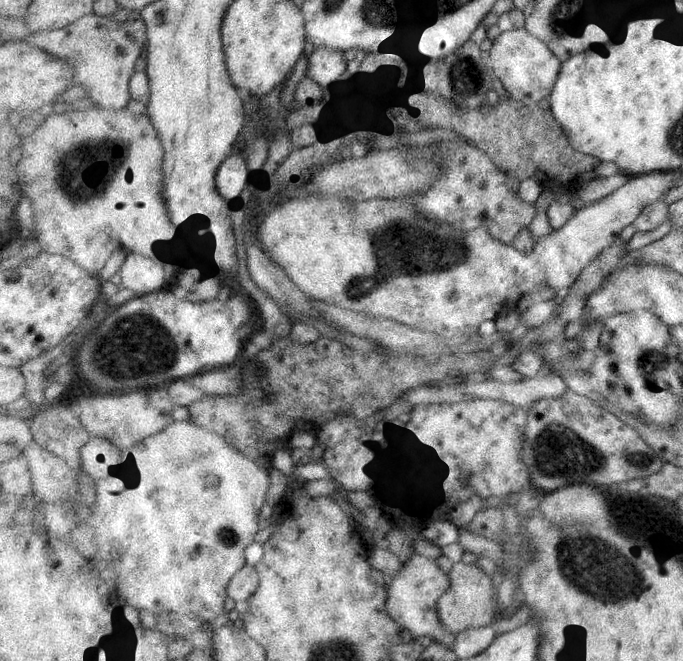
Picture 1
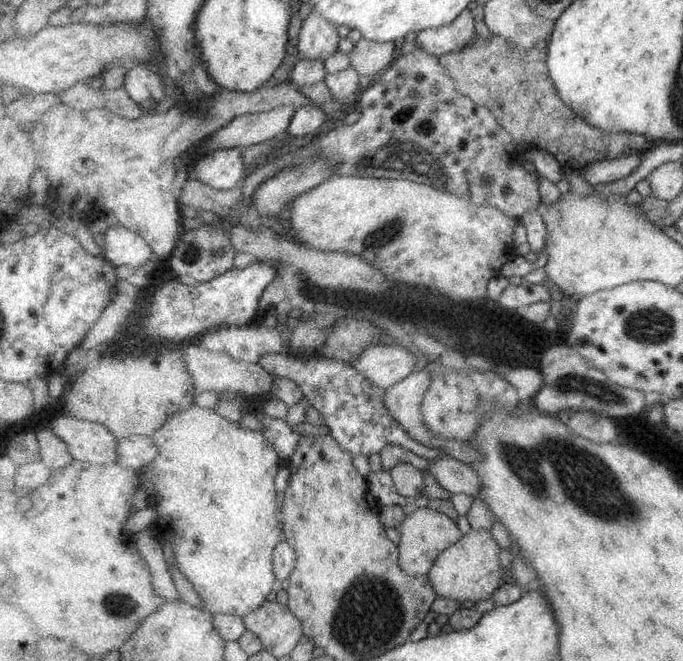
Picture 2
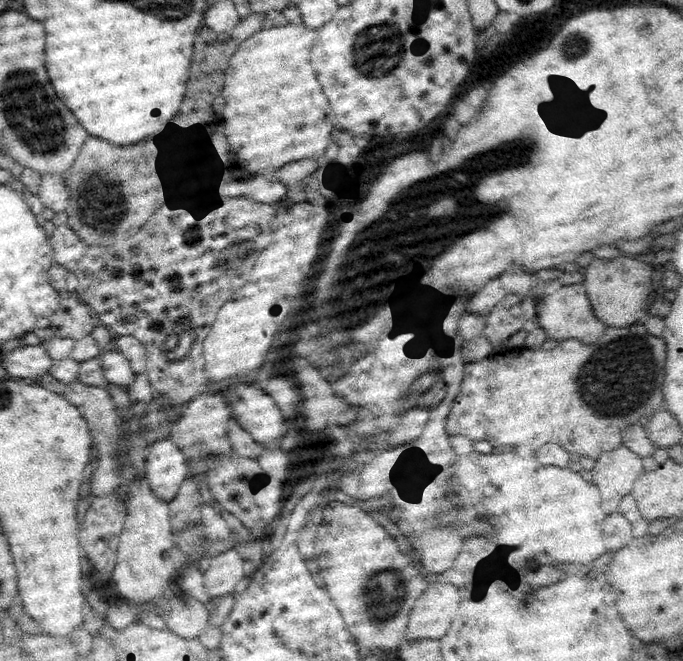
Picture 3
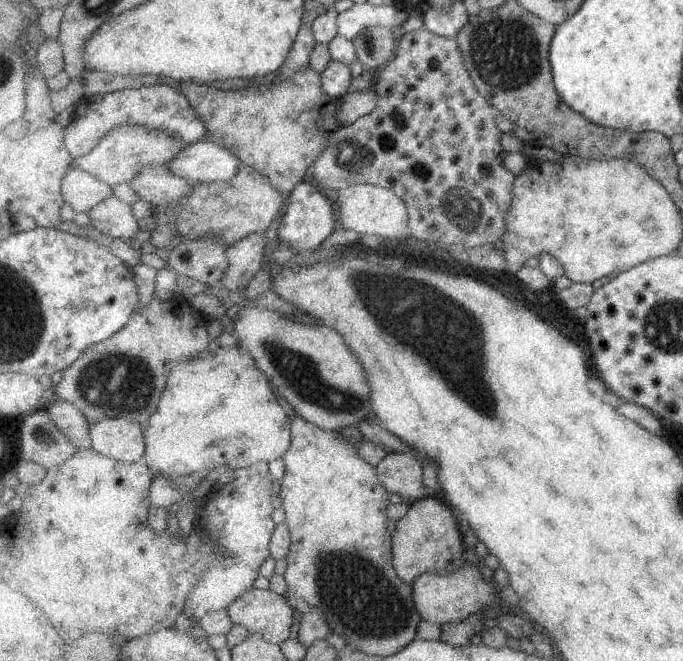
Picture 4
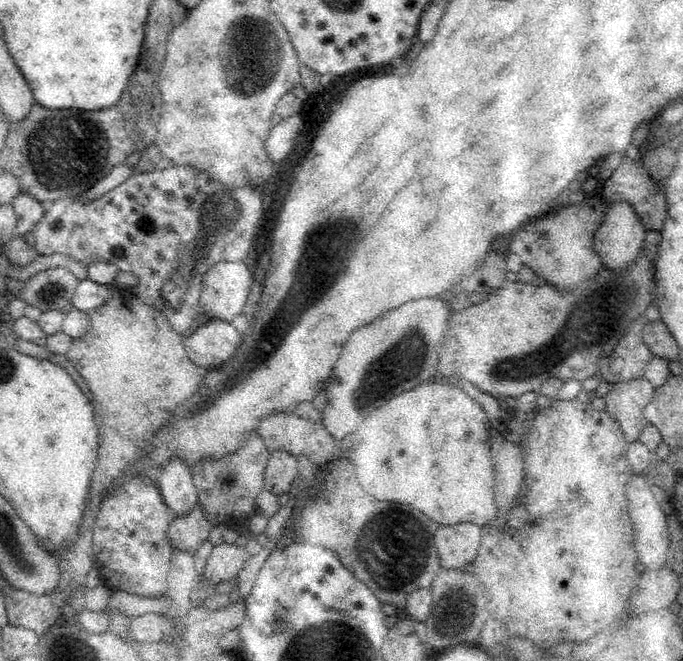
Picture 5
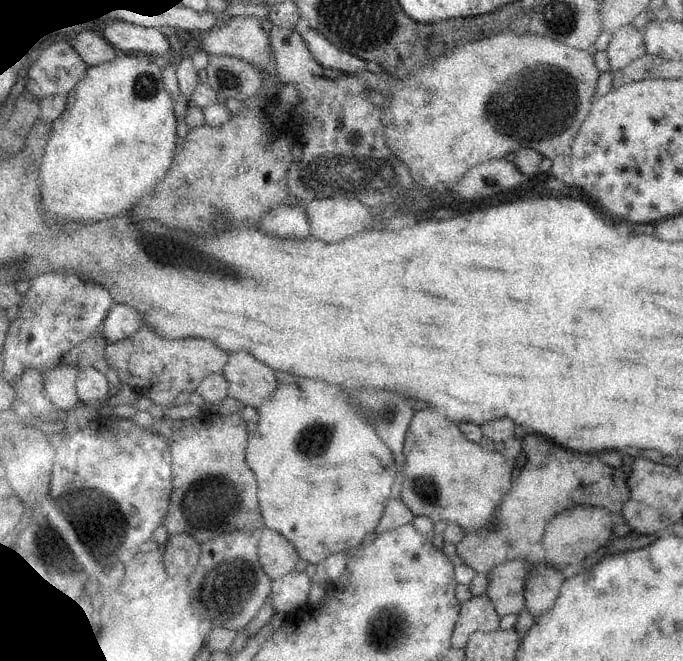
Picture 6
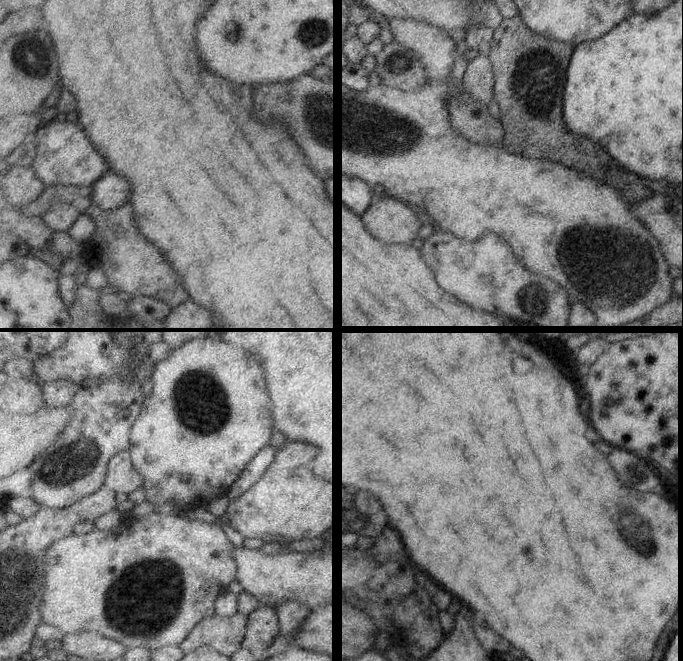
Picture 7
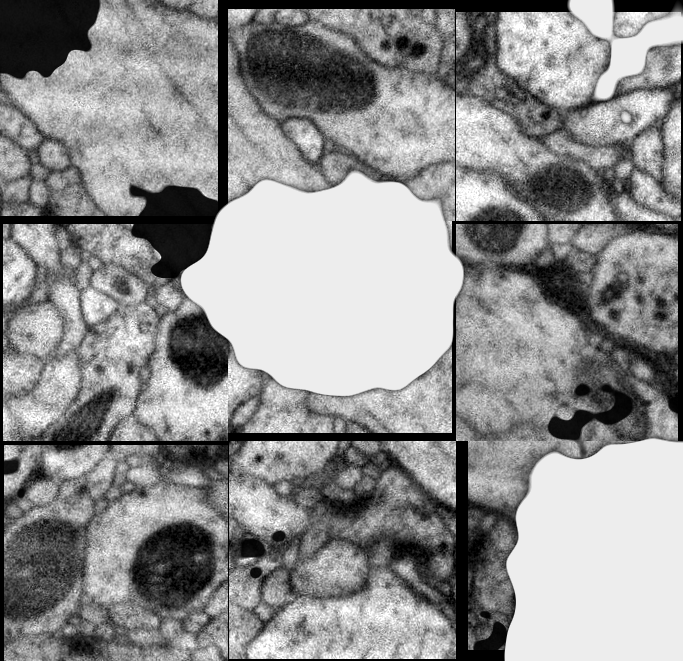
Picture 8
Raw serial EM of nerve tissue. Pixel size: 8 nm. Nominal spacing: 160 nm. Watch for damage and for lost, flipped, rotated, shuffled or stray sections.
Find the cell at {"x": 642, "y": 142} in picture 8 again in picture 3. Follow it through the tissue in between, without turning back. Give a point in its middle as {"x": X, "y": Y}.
{"x": 316, "y": 4}

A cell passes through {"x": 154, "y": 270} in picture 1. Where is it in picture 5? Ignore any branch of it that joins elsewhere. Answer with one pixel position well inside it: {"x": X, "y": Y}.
{"x": 225, "y": 559}

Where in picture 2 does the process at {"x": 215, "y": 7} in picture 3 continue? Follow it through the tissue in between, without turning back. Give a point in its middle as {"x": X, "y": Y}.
{"x": 669, "y": 181}

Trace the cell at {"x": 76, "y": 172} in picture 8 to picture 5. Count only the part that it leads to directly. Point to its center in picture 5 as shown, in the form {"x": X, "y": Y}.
{"x": 226, "y": 485}

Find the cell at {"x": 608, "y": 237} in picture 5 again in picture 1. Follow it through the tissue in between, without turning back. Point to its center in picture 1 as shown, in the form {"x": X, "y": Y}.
{"x": 472, "y": 602}

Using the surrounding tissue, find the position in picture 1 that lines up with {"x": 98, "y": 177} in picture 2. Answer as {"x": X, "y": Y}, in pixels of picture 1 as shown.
{"x": 108, "y": 199}

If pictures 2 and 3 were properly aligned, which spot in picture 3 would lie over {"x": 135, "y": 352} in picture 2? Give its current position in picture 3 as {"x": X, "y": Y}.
{"x": 346, "y": 568}

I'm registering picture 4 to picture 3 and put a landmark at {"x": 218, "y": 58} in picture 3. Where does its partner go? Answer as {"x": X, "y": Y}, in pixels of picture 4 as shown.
{"x": 642, "y": 159}

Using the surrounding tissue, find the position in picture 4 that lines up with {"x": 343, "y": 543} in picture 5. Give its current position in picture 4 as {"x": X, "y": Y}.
{"x": 125, "y": 329}

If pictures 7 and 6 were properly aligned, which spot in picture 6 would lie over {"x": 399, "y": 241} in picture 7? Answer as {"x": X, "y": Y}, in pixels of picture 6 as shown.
{"x": 359, "y": 218}

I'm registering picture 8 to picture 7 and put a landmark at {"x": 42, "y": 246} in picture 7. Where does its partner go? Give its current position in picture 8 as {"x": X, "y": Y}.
{"x": 8, "y": 210}

